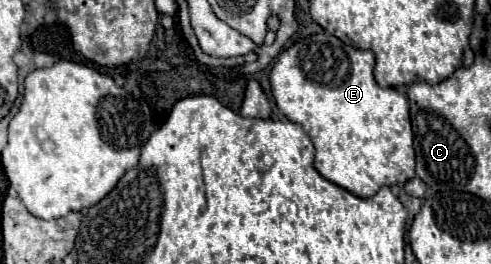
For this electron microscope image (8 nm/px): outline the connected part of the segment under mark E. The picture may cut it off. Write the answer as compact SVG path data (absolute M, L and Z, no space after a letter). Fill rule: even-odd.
M317 33L285 49L271 69L271 91L281 113L299 123L315 145L315 169L331 183L347 189L355 197L369 199L381 187L407 183L415 177L415 149L409 121L407 95L397 89L383 89L373 79L375 55L345 45L331 33Z

